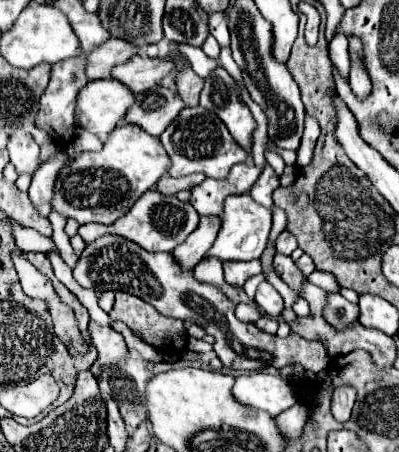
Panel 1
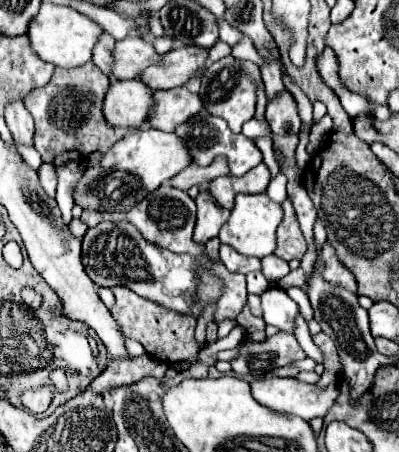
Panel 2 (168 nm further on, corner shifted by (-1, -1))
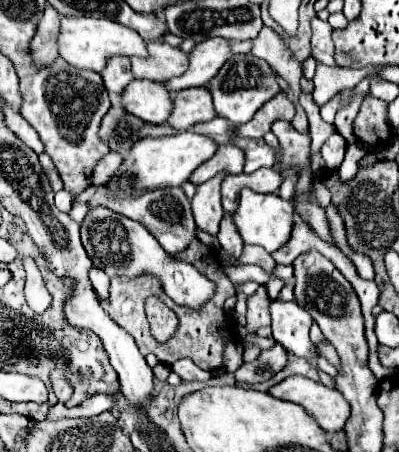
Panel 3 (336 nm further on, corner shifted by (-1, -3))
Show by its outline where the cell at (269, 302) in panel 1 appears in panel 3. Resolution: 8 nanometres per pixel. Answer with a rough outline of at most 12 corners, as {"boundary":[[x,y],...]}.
{"boundary":[[272,301],[274,339],[310,359],[314,319],[296,301]]}

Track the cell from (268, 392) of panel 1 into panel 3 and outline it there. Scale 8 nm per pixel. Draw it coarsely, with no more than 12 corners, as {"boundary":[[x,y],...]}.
{"boundary":[[288,377],[268,393],[302,405],[328,433],[350,415],[338,389]]}

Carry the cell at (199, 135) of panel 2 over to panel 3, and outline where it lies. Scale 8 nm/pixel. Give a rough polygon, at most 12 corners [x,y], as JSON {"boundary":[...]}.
{"boundary":[[230,139],[246,153],[244,173],[272,167],[276,151],[264,139]]}

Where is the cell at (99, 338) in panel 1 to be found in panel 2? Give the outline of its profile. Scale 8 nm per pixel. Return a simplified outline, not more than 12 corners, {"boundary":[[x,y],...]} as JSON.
{"boundary":[[148,353],[118,357],[92,381],[94,393],[164,377],[169,368]]}

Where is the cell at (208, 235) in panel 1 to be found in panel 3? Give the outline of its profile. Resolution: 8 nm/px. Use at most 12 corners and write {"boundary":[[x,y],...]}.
{"boundary":[[220,173],[198,185],[192,197],[196,225],[218,233],[224,217]]}

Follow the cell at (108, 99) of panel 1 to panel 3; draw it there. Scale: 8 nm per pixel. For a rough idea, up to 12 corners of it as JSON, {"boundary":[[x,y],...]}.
{"boundary":[[134,79],[122,93],[128,113],[166,123],[172,113],[164,83]]}

